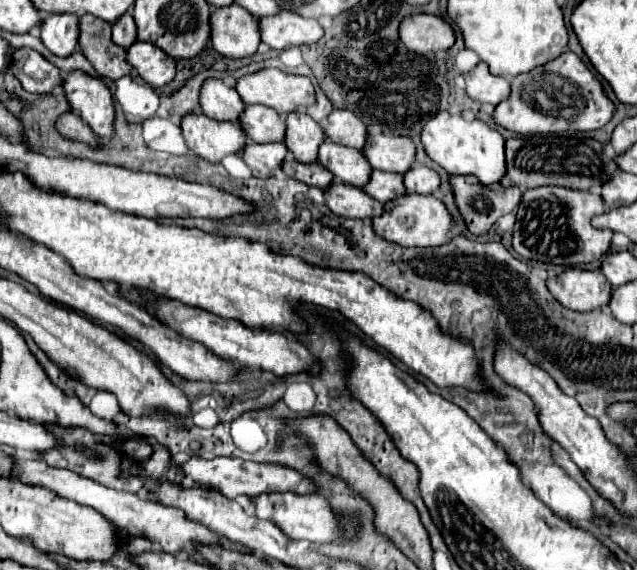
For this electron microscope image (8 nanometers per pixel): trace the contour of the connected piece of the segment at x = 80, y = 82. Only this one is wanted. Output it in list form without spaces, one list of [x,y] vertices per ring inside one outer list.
[[[71,70],[63,82],[65,98],[73,112],[77,112],[99,138],[111,136],[115,120],[111,90],[99,80],[81,70]]]

